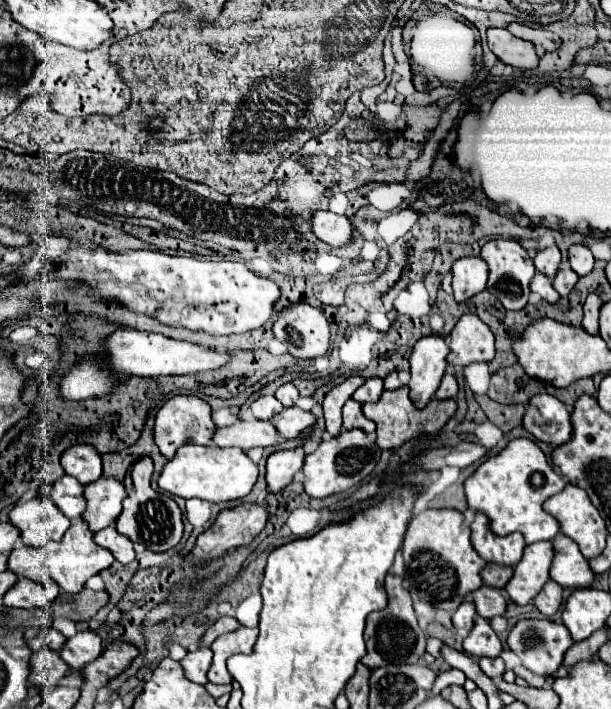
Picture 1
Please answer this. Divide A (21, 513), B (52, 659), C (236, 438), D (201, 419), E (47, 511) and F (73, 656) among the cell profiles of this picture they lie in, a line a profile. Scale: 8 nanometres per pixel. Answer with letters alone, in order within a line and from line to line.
A E
B
C
D
F

